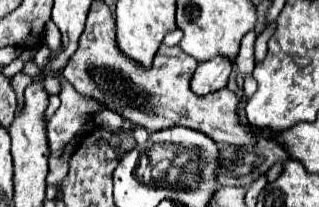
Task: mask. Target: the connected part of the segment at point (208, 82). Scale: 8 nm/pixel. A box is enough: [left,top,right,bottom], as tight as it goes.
[191,59,233,95]

